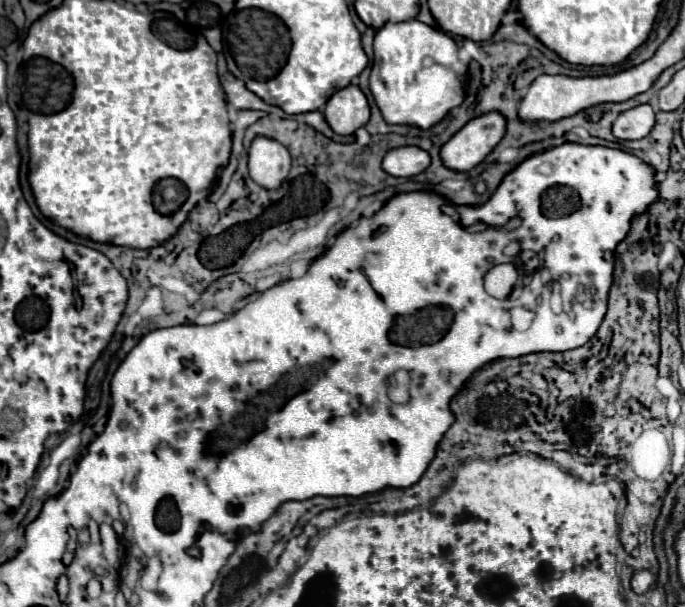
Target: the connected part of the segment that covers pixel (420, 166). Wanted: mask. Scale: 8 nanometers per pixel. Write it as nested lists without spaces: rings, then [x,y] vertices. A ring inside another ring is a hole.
[[[415,146],[393,148],[383,158],[383,170],[397,178],[409,178],[421,174],[429,166],[431,158],[425,150]]]

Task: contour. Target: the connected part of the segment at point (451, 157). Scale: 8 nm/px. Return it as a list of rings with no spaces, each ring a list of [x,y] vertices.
[[[489,112],[467,122],[447,144],[441,146],[441,162],[455,172],[469,172],[481,164],[499,144],[505,120],[499,112]]]

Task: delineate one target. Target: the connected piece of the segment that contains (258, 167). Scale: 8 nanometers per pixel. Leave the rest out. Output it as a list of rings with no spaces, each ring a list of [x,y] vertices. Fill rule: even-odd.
[[[257,136],[249,148],[249,176],[265,190],[277,190],[291,170],[291,154],[277,140]]]

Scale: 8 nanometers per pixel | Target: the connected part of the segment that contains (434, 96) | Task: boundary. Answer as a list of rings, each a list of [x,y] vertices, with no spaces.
[[[407,20],[399,24],[389,22],[377,30],[373,52],[375,56],[373,56],[369,88],[387,124],[407,124],[407,126],[417,126],[421,130],[429,130],[431,126],[441,122],[451,108],[459,106],[465,100],[465,84],[467,84],[465,76],[469,66],[459,60],[457,44],[445,32],[439,32],[419,20]]]

